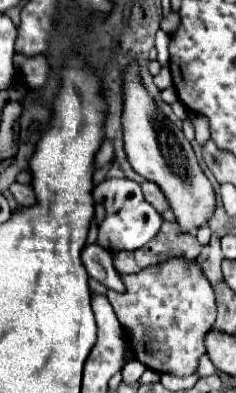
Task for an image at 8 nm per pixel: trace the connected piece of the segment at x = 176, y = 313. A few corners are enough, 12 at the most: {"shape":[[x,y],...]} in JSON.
{"shape":[[197,260],[107,290],[133,358],[191,376],[217,316]]}

